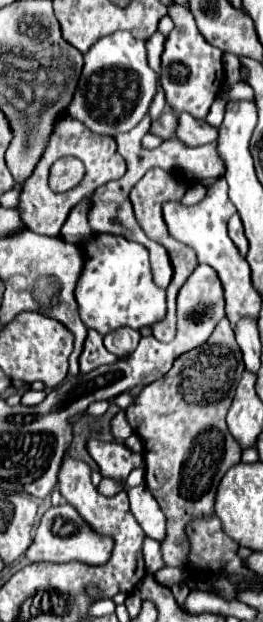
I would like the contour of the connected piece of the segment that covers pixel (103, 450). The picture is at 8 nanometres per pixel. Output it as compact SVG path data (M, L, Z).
M96 439L88 441L88 453L96 461L100 475L124 483L128 473L136 467L144 467L140 453L134 453L124 443L102 443Z

